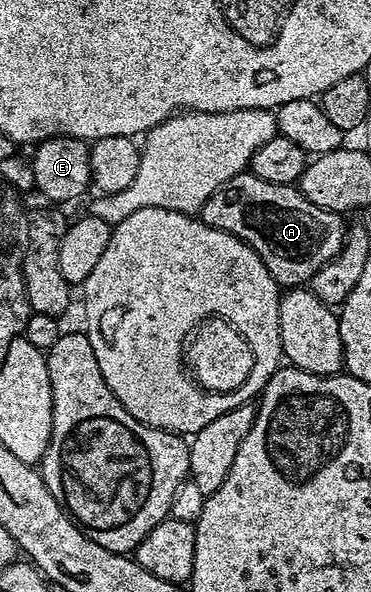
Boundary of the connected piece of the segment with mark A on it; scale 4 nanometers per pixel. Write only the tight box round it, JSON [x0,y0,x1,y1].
[199,170,347,290]

